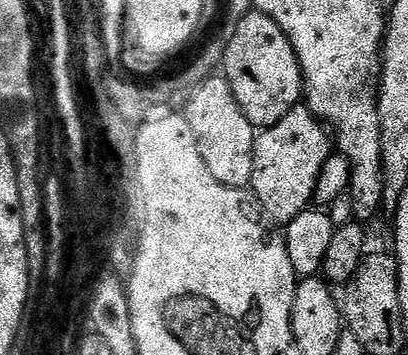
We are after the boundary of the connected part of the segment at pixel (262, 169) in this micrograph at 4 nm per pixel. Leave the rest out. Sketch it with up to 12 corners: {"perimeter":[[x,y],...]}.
{"perimeter":[[304,104],[257,133],[250,190],[287,228],[333,150]]}

